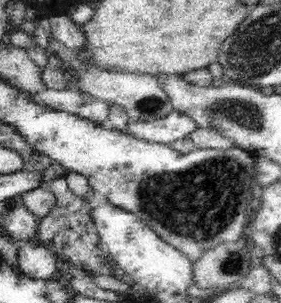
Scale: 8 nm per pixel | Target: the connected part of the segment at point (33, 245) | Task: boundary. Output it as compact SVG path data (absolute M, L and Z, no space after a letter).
M37 240L18 244L18 268L23 275L32 279L55 279L58 256Z

